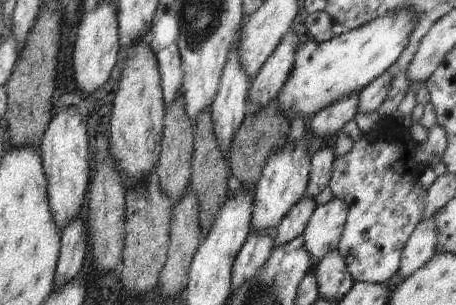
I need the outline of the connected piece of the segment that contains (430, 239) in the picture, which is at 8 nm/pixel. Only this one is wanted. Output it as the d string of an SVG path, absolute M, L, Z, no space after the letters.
M434 218L422 219L405 243L398 273L409 278L436 255L437 229Z

